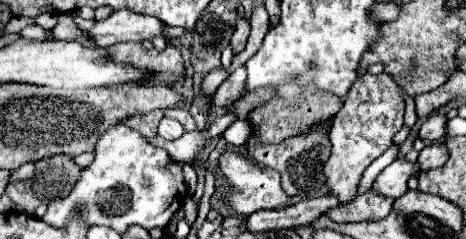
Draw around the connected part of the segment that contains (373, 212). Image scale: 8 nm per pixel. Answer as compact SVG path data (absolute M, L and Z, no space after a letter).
M373 188L357 197L351 204L337 206L326 212L331 220L339 223L381 220L391 212L391 198L379 196Z

